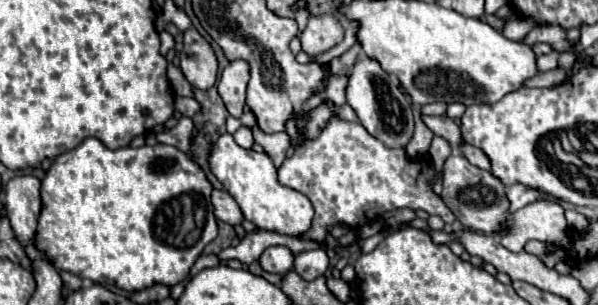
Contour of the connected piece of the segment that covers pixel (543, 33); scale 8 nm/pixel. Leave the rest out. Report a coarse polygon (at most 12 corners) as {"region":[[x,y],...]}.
{"region":[[534,27],[522,41],[526,45],[550,43],[568,51],[572,43],[562,27]]}

